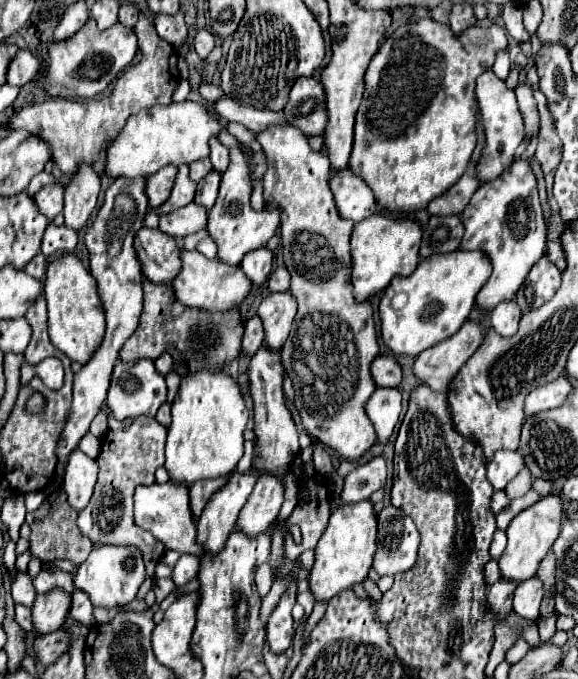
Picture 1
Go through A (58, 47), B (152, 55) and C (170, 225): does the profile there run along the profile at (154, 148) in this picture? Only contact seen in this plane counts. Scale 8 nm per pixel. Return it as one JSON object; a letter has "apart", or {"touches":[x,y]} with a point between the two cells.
{"A":"apart","B":{"touches":[124,127]},"C":"apart"}

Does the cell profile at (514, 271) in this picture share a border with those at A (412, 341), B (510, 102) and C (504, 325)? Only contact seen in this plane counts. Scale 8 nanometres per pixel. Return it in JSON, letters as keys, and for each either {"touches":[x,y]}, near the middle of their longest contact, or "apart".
{"A":{"touches":[490,264]},"B":{"touches":[499,174]},"C":{"touches":[501,302]}}

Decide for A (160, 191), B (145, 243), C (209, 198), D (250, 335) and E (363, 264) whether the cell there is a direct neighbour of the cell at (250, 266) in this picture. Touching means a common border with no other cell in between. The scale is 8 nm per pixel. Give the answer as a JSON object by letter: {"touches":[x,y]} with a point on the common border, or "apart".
{"A":"apart","B":"apart","C":"apart","D":"apart","E":"apart"}

